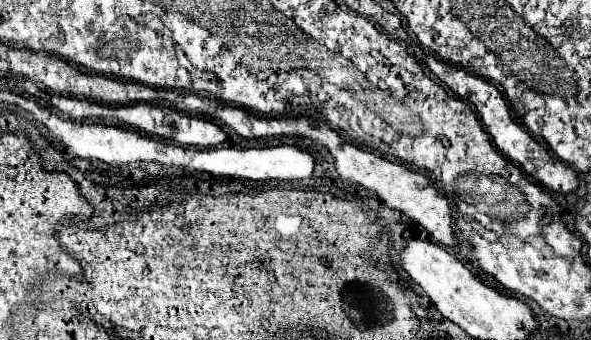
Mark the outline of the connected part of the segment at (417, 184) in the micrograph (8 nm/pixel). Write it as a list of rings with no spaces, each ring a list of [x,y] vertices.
[[[323,123],[323,143],[329,149],[329,153],[333,155],[337,173],[343,179],[353,181],[353,183],[363,185],[365,189],[373,191],[387,207],[403,211],[407,217],[411,217],[415,223],[419,223],[423,229],[427,229],[439,243],[457,245],[457,239],[453,237],[453,229],[451,229],[449,201],[445,197],[437,195],[435,187],[429,183],[429,179],[425,175],[421,175],[419,171],[409,171],[405,165],[391,163],[391,161],[387,161],[387,159],[383,159],[375,153],[367,153],[367,151],[357,149],[355,145],[343,141],[325,123]]]

